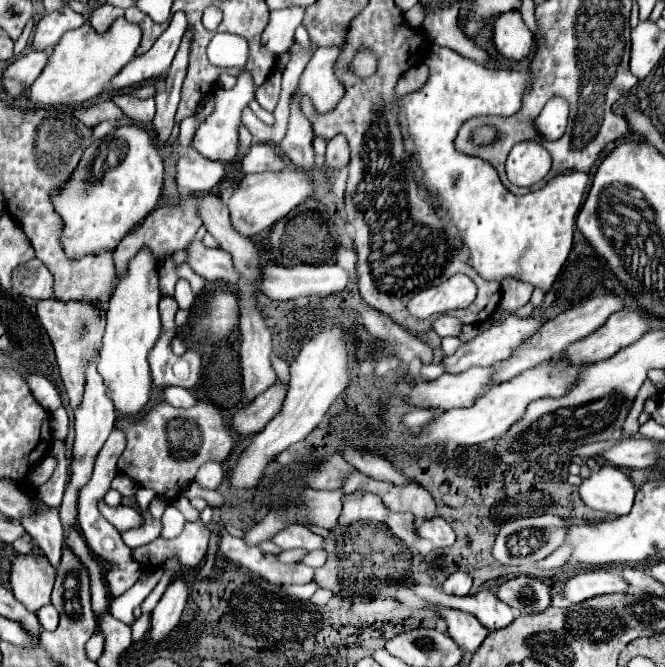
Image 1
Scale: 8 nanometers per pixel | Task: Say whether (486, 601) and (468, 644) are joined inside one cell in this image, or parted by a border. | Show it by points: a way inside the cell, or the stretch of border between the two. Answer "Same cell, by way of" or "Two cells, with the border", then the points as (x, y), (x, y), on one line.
Two cells, with the border (455, 610), (472, 614), (489, 632)

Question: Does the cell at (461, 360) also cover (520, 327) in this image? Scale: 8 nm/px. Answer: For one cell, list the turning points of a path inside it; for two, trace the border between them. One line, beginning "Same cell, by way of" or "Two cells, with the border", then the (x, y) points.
Same cell, by way of (491, 347)

